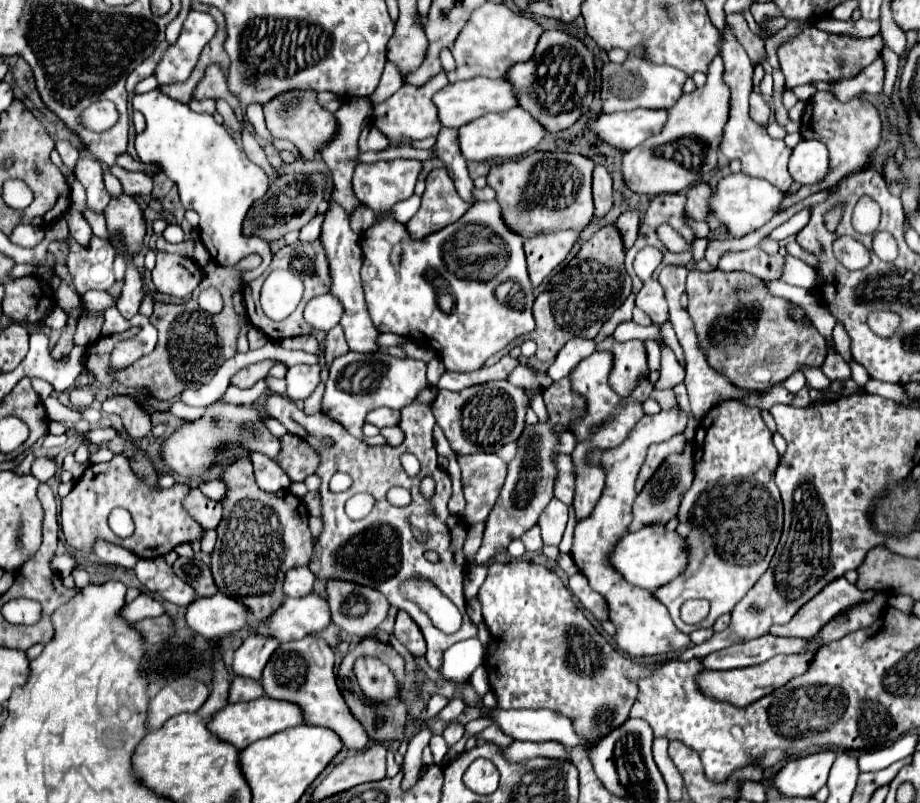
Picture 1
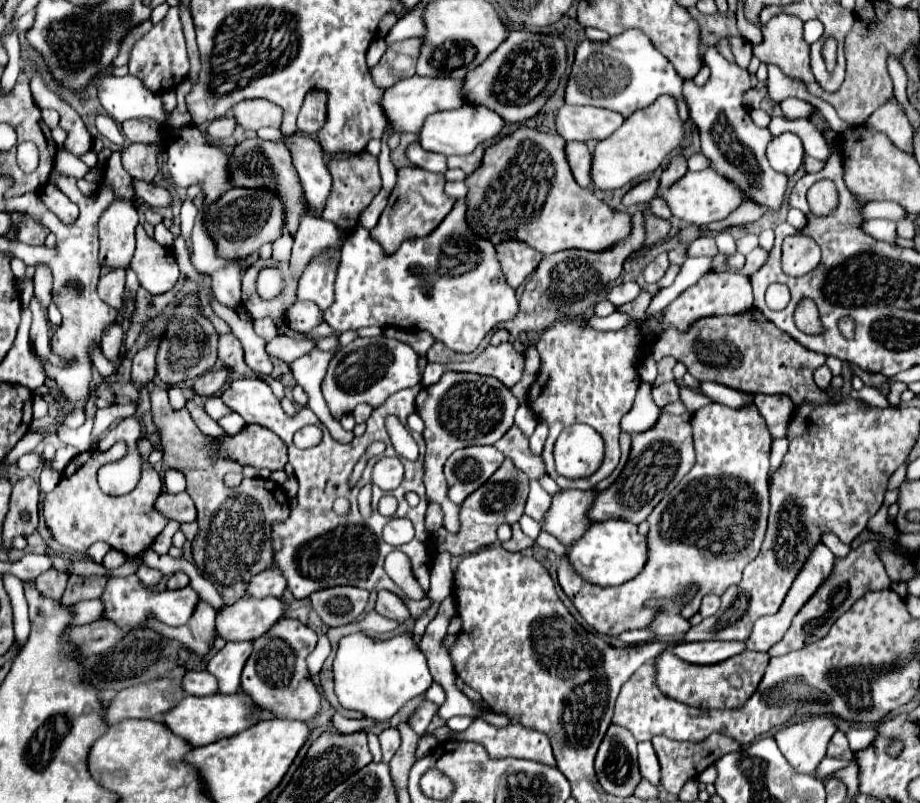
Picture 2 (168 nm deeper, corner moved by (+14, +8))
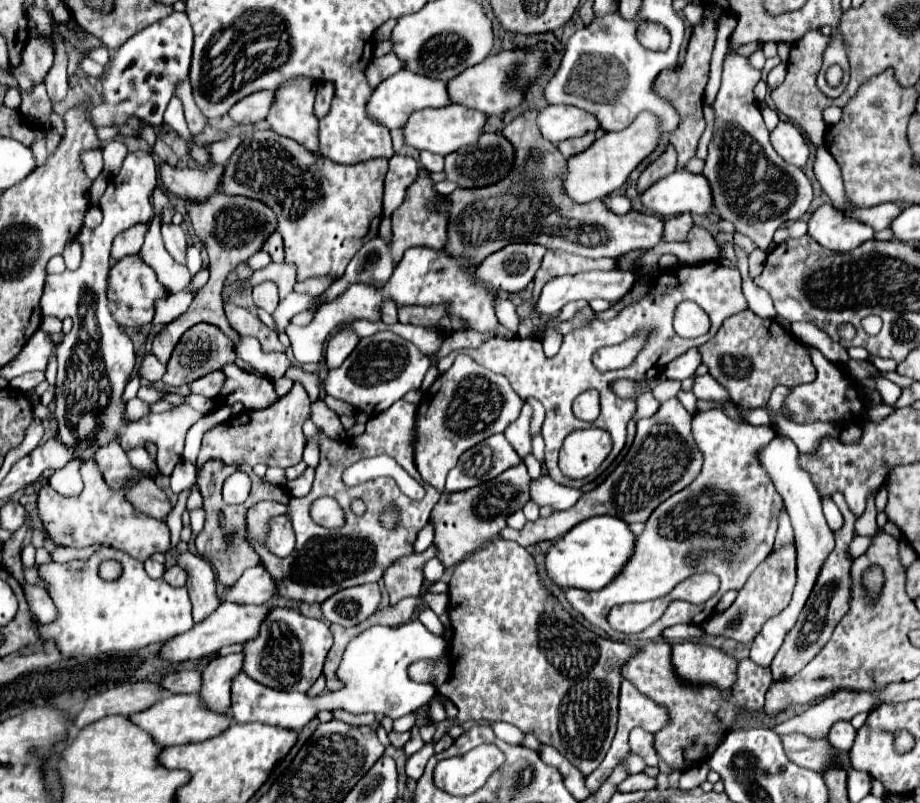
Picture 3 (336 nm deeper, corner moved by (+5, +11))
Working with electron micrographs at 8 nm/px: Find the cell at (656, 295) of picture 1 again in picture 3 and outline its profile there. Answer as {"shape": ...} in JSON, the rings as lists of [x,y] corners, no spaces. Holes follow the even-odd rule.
{"shape":[[[587,271],[587,273],[579,273],[579,275],[565,275],[565,277],[555,277],[551,279],[543,291],[541,291],[541,297],[539,297],[539,305],[537,305],[537,311],[539,313],[545,313],[545,315],[553,315],[557,311],[561,311],[563,305],[571,303],[571,301],[579,301],[579,299],[585,299],[585,301],[591,301],[591,299],[607,299],[611,303],[619,301],[623,295],[627,295],[633,285],[637,283],[637,275],[633,271]]]}

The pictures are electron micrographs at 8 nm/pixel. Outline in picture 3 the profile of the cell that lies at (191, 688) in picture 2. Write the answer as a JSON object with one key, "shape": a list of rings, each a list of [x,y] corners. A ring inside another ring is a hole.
{"shape":[[[177,671],[163,677],[161,685],[171,693],[199,693],[203,677],[199,671]]]}

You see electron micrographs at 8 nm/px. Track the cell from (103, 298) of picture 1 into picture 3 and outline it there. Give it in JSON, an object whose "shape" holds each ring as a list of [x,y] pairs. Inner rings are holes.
{"shape":[[[137,255],[125,257],[111,267],[109,305],[111,305],[113,317],[119,321],[119,325],[139,327],[139,325],[151,323],[153,321],[153,301],[161,299],[161,297],[167,297],[167,291],[159,285],[159,281],[155,281],[155,273],[151,273],[151,269],[147,265],[143,265],[143,261],[139,261]]]}

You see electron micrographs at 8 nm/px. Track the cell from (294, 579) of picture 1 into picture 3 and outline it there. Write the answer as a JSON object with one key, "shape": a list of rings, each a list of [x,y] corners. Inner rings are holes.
{"shape":[[[257,565],[253,569],[247,569],[241,575],[241,579],[233,587],[229,587],[229,591],[225,593],[225,601],[259,605],[277,595],[279,591],[277,591],[273,577],[267,573],[263,565]]]}

